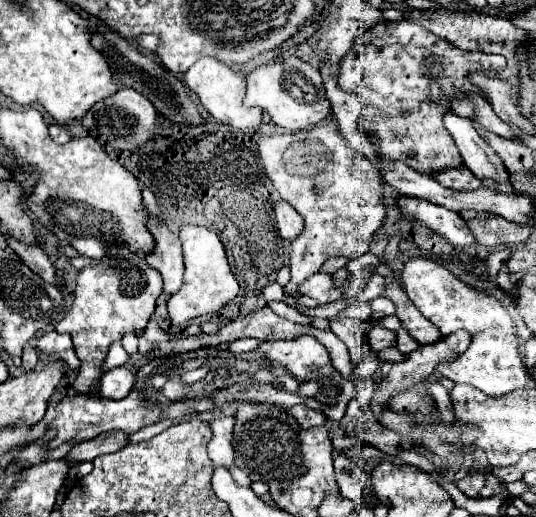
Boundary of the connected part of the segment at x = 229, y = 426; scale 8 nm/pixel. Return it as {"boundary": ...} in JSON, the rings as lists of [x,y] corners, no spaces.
{"boundary":[[[221,416],[209,422],[209,428],[213,432],[213,438],[209,442],[209,458],[213,460],[213,464],[223,468],[231,468],[235,462],[233,426],[235,426],[235,420],[229,416]]]}

